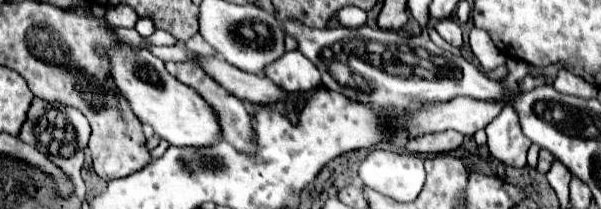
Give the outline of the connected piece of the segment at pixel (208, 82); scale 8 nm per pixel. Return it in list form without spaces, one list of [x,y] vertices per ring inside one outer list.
[[[165,62],[169,74],[173,74],[177,80],[185,82],[187,86],[193,86],[201,98],[205,98],[205,102],[209,102],[209,106],[213,106],[213,112],[217,114],[217,120],[221,122],[221,134],[223,138],[233,144],[239,152],[247,152],[247,154],[255,154],[257,148],[255,148],[255,132],[251,128],[251,120],[249,120],[249,114],[243,106],[243,102],[239,98],[235,98],[233,94],[229,94],[223,86],[219,86],[213,78],[209,78],[199,66],[191,64],[191,62]]]

